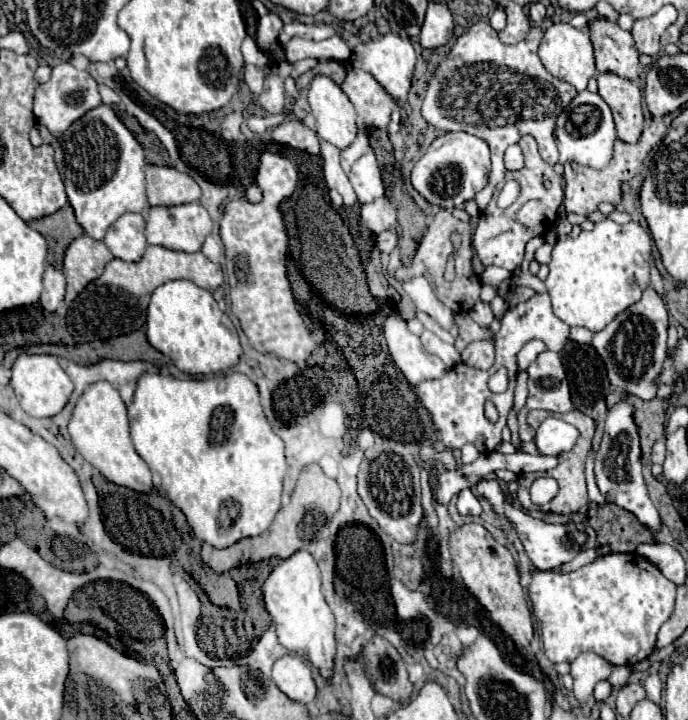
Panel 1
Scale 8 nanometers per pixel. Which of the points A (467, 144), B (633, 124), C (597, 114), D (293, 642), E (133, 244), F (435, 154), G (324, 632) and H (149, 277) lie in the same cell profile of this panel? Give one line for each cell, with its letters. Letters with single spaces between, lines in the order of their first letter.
A F
B
C
D G
E
H

